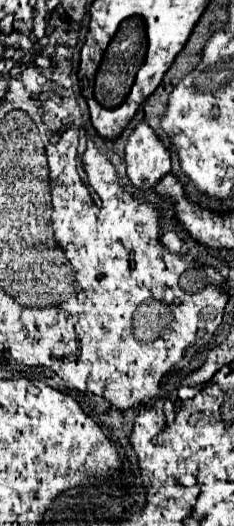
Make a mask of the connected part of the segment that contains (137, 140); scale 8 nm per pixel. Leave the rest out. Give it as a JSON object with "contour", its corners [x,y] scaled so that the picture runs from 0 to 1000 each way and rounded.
{"contour":[[[624,234],[581,238],[547,260],[530,302],[573,356],[650,356],[726,329],[726,291],[658,245]]]}

